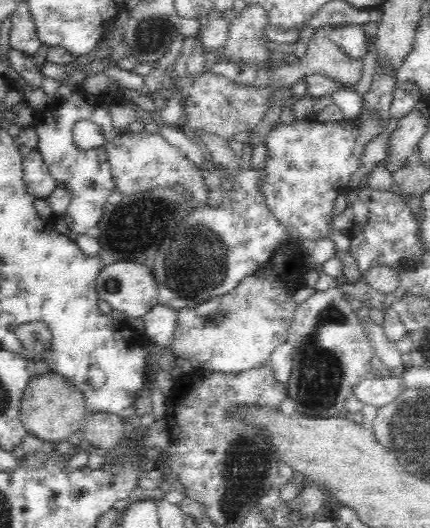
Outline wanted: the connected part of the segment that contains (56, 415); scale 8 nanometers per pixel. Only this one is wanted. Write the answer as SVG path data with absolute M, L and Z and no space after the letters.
M51 372L31 378L20 405L22 427L43 441L59 444L80 432L95 449L111 450L126 438L123 419L110 413L87 414L83 392L66 378Z

